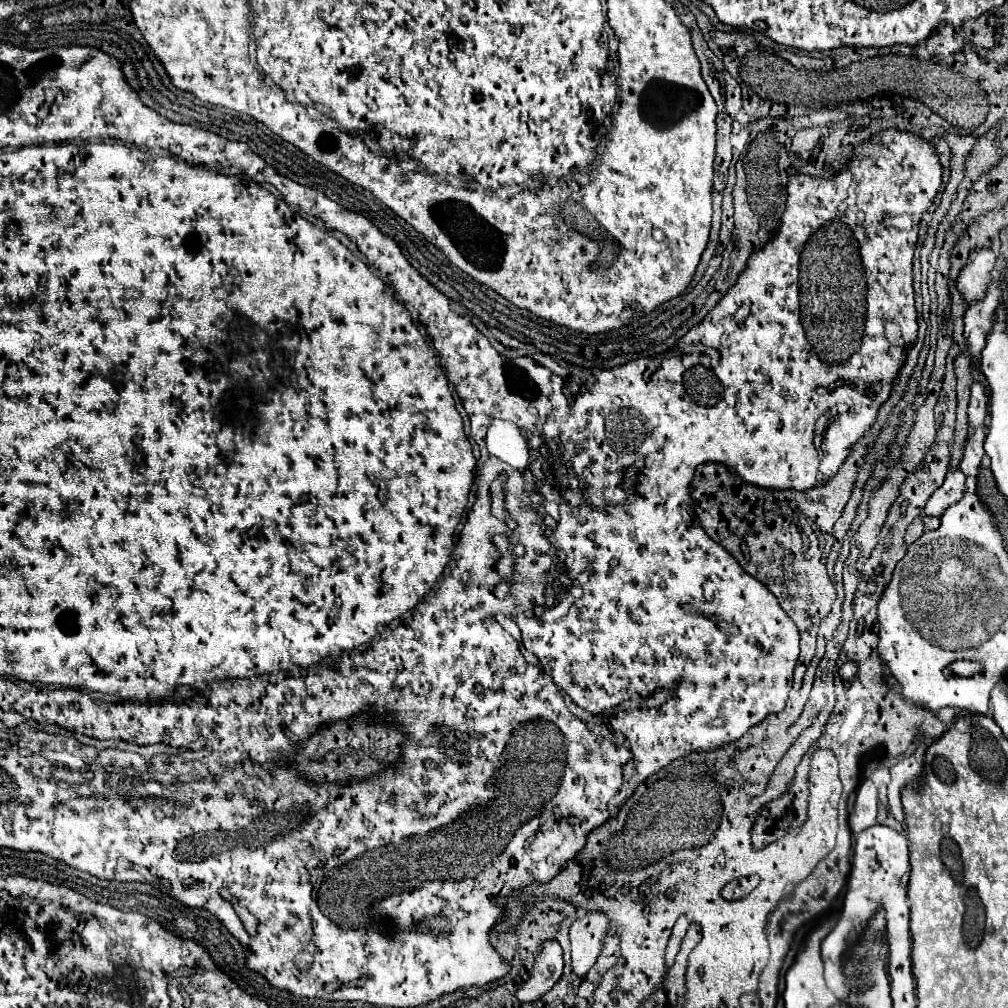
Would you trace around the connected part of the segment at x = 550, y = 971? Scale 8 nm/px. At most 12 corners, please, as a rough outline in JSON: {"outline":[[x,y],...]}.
{"outline":[[546,941],[530,977],[516,989],[522,1003],[538,1001],[562,975],[562,953]]}

